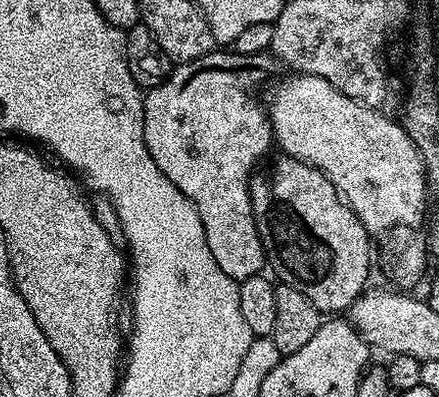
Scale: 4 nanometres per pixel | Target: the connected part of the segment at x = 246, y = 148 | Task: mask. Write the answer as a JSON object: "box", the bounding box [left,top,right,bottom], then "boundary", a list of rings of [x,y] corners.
{"box":[143,50,275,282],"boundary":[[[214,50],[205,56],[199,57],[198,60],[186,60],[178,63],[170,71],[169,77],[163,83],[148,89],[143,96],[143,138],[147,142],[147,150],[151,154],[151,158],[155,158],[155,166],[159,166],[159,170],[163,170],[163,174],[167,174],[167,178],[171,178],[171,182],[175,182],[175,186],[179,186],[179,190],[183,190],[186,198],[193,203],[195,210],[199,214],[199,222],[203,222],[203,230],[207,234],[207,247],[211,249],[215,262],[219,262],[219,270],[223,270],[223,274],[227,274],[232,280],[238,282],[252,276],[262,275],[267,264],[263,242],[259,238],[259,230],[255,226],[253,203],[249,197],[249,185],[255,172],[253,167],[260,162],[261,155],[269,147],[272,149],[275,144],[273,127],[269,125],[266,109],[263,107],[262,101],[260,104],[253,97],[253,87],[257,84],[257,76],[253,72],[269,72],[272,70],[273,64],[275,65],[274,57],[269,54],[241,55],[234,50]]]}

